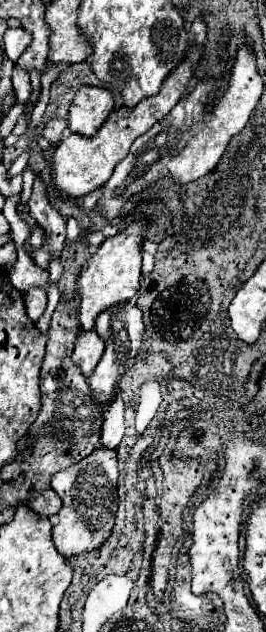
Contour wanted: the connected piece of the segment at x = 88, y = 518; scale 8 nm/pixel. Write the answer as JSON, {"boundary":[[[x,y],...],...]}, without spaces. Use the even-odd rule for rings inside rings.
{"boundary":[[[96,448],[76,466],[70,466],[68,470],[54,474],[52,486],[64,502],[62,510],[54,518],[54,528],[52,528],[52,538],[60,554],[70,558],[94,550],[110,536],[118,508],[116,482],[118,482],[118,458],[116,450],[110,448]]]}

